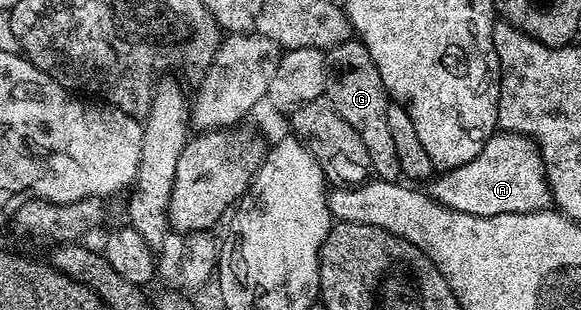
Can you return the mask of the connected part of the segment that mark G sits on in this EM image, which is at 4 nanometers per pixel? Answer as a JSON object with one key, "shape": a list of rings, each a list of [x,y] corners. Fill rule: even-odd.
{"shape":[[[357,38],[345,39],[340,45],[326,51],[326,95],[332,101],[336,113],[356,129],[368,157],[372,157],[372,172],[377,178],[398,181],[403,178],[400,161],[396,154],[396,145],[392,132],[388,129],[388,105],[391,100],[380,81],[380,69],[372,61],[372,53]]]}

